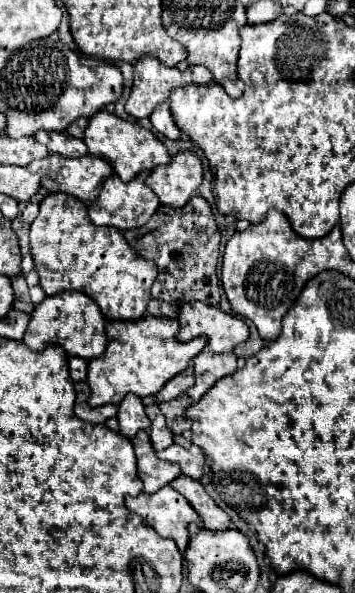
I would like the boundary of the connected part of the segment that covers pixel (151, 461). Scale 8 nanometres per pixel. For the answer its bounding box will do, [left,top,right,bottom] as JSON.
[131,430,181,494]

